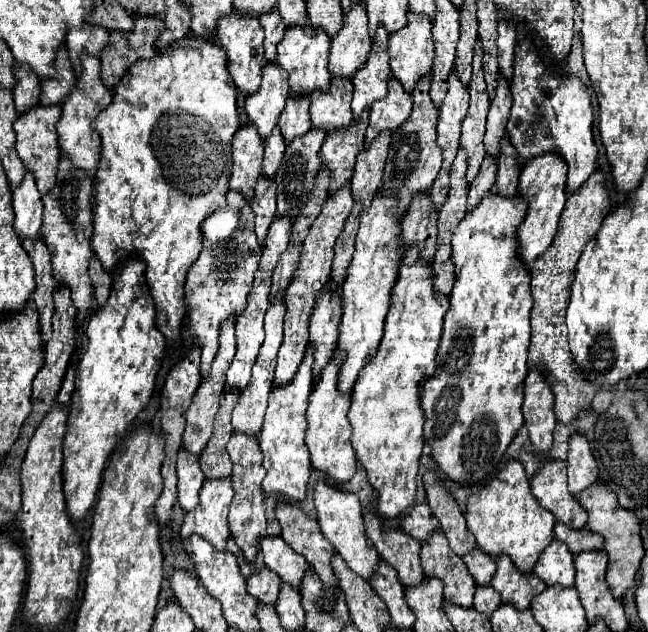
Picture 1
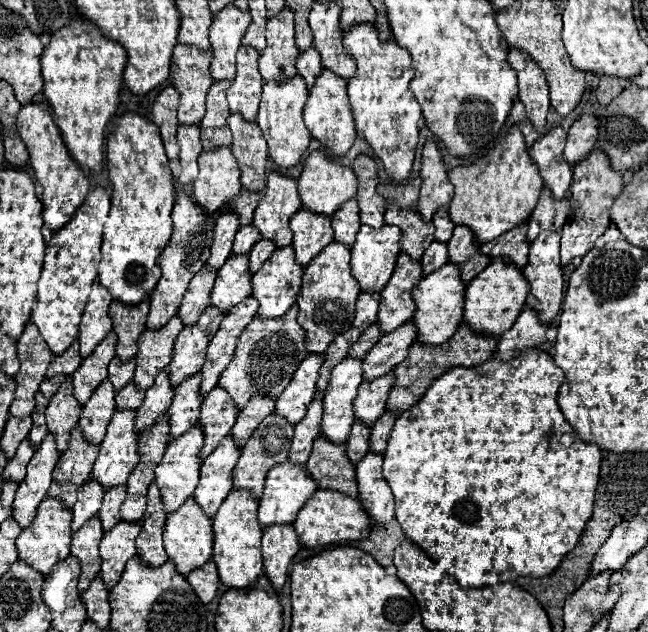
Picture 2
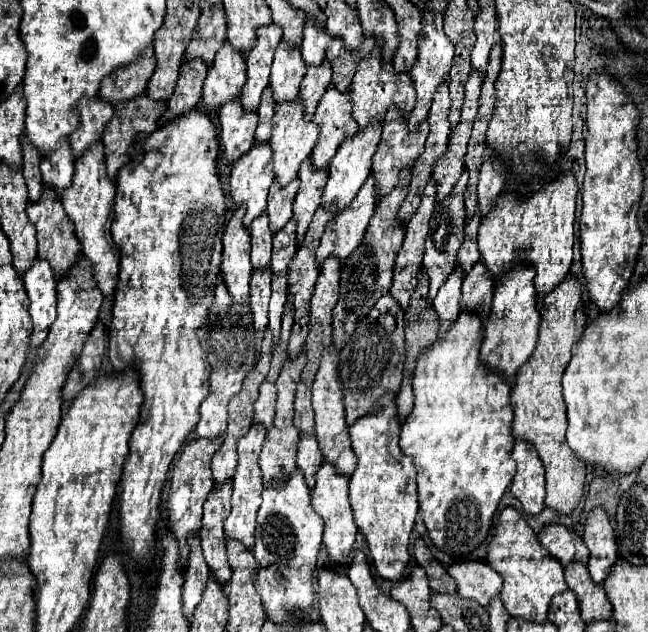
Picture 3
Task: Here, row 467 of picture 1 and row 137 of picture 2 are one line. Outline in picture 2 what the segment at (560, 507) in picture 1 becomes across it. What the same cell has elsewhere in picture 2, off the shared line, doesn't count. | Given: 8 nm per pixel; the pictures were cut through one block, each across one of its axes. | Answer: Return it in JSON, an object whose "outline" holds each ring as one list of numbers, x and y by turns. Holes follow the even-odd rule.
{"outline":[[554,128,552,132,536,140,534,146,528,150,530,158,538,166,544,186,552,192,554,200,562,200,572,184,572,166,566,164,566,160,562,158,564,146,566,132,562,128]]}

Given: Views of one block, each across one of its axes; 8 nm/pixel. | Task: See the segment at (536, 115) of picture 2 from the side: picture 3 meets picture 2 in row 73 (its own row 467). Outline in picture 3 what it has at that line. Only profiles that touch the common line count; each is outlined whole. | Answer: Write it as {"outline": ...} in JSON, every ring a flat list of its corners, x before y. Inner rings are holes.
{"outline":[[524,440,516,442,512,458,518,468,512,478,510,492,520,500,524,514,536,516,544,508,544,466,536,450]]}

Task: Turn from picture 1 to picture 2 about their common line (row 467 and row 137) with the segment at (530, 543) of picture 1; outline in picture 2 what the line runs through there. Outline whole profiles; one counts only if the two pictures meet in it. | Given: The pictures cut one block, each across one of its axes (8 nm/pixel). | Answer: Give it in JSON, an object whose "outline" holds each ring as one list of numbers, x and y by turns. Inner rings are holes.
{"outline":[[512,128,506,138,480,160,450,170,448,180,454,184,454,198,448,206,450,220,456,226,468,226,476,232,478,244,486,244,500,234,522,226,542,192,542,178,528,156,524,136,518,128]]}

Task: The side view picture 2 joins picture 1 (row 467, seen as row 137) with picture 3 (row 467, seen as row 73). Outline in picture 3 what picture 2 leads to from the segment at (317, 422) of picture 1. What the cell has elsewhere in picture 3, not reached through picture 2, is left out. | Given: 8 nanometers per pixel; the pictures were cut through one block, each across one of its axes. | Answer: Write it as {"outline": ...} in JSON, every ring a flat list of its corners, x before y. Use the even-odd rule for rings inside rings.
{"outline":[[324,462,324,466,316,474,316,486,312,492,312,508,322,516,324,520,324,548,328,556,336,564,344,564,352,552,354,540,356,540,356,524,352,520,352,508,348,502,348,478,340,476,332,464]]}

